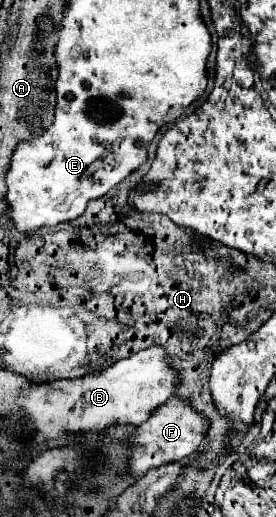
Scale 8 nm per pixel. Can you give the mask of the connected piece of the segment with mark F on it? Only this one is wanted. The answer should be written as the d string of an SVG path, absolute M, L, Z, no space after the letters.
M171 399L161 409L157 409L129 439L131 473L141 477L153 467L167 465L185 455L191 455L193 451L197 451L197 447L205 439L209 427L211 427L211 421L207 421L207 417L203 417L203 413L199 413L197 409L191 409L191 405L187 405L187 401Z

